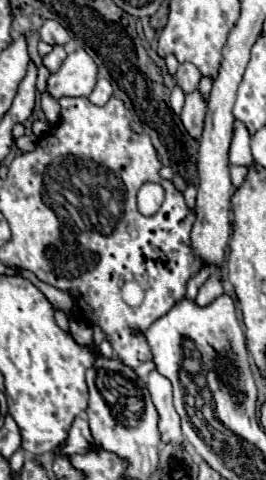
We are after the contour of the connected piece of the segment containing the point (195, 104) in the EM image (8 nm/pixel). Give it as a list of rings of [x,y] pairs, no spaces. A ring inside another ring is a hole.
[[[193,90],[191,94],[185,96],[185,106],[183,106],[183,112],[181,112],[181,122],[183,122],[185,130],[193,138],[199,138],[199,134],[203,132],[205,112],[207,112],[207,104],[205,104],[205,98],[201,96],[199,90]]]

